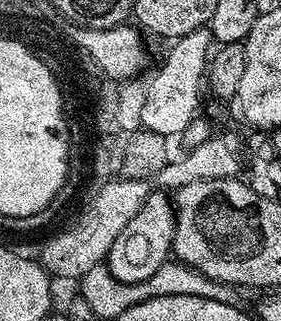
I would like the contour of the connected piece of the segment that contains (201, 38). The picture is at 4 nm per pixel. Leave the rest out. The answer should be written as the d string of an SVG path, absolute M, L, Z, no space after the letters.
M209 28L194 30L190 34L175 40L158 71L145 86L145 99L142 107L141 128L170 139L172 135L181 136L198 115L200 89L204 87L206 64L212 49L214 38Z

